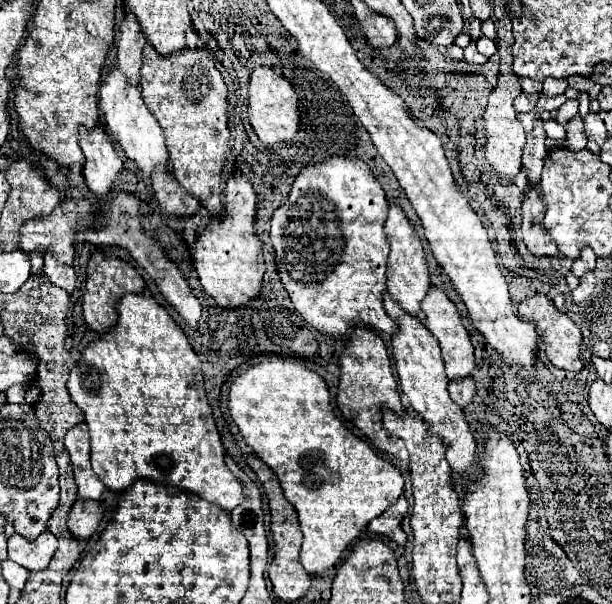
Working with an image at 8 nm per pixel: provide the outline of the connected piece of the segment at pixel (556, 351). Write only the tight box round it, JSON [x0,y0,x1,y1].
[519,295,583,373]

